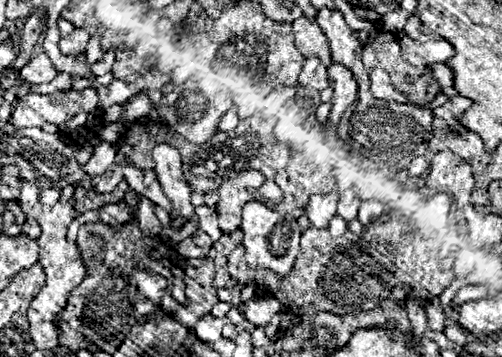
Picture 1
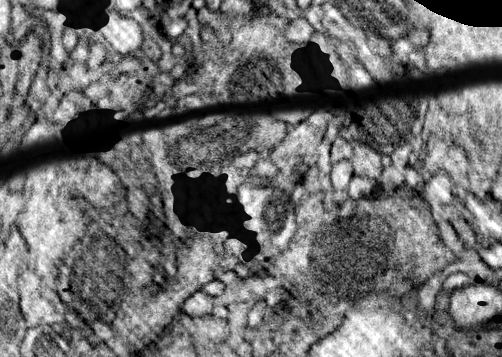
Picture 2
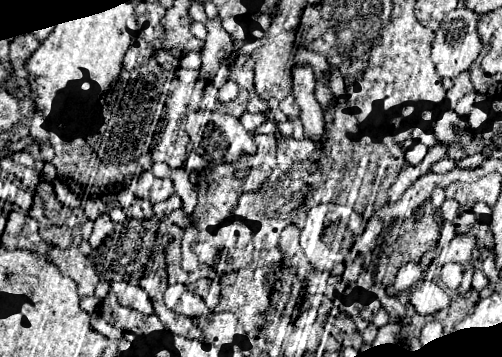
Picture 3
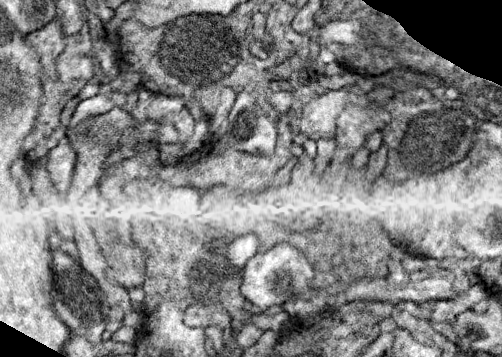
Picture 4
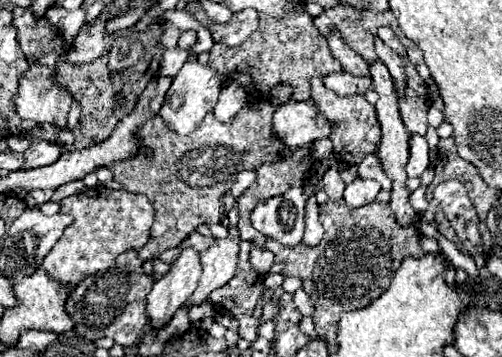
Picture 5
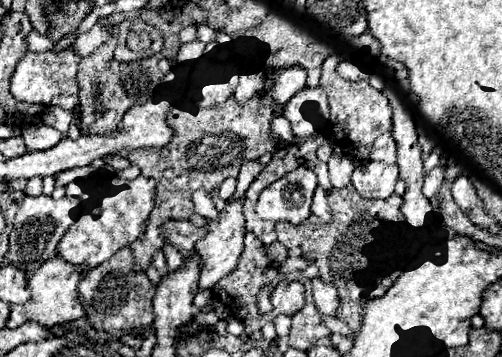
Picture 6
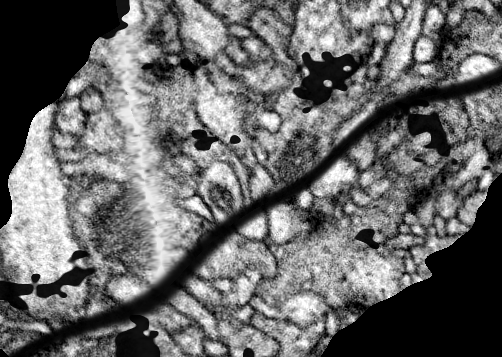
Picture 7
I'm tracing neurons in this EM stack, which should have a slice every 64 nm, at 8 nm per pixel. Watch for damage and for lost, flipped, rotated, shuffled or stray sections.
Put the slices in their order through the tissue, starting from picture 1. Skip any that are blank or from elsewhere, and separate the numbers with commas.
1, 2, 3, 4, 5, 6, 7

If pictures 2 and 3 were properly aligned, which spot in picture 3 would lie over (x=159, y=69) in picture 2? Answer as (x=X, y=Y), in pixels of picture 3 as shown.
(x=383, y=277)

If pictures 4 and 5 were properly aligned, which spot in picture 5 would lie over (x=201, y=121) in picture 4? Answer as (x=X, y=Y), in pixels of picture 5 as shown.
(x=324, y=201)

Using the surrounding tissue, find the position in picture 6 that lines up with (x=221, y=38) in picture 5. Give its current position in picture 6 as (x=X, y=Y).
(x=236, y=29)

